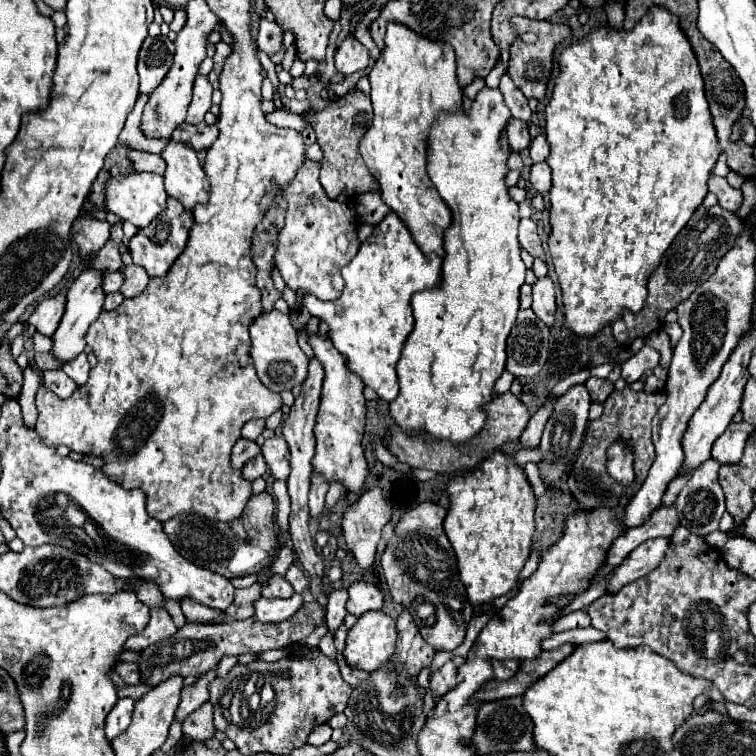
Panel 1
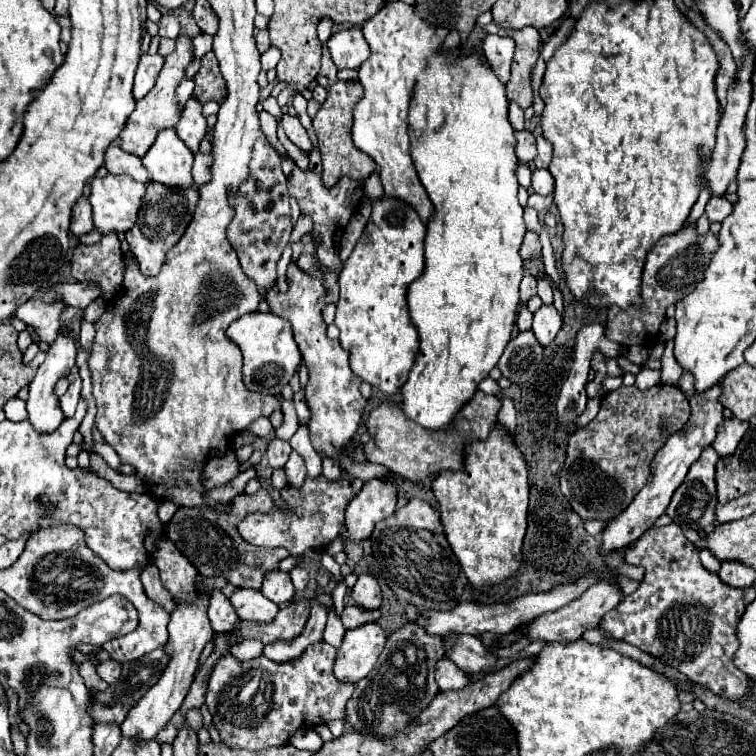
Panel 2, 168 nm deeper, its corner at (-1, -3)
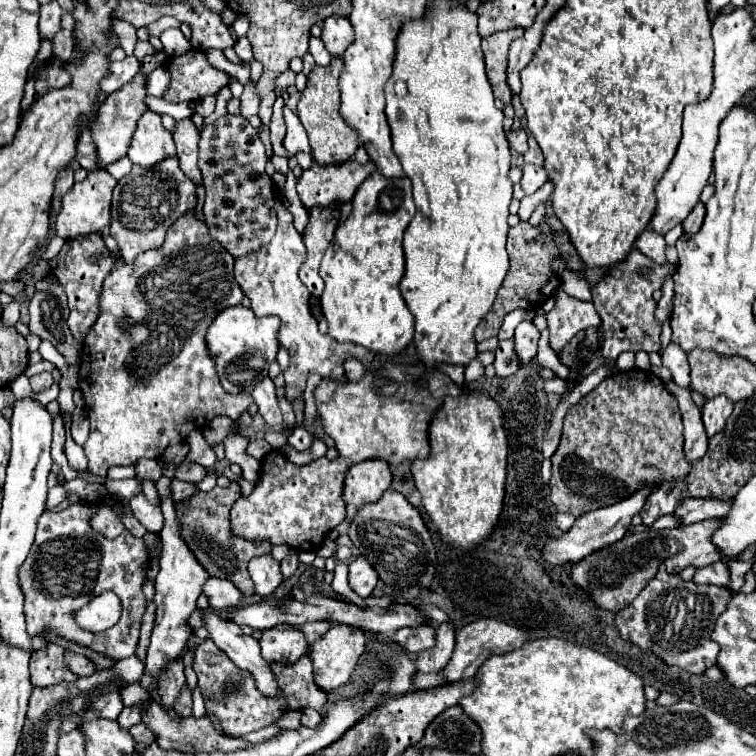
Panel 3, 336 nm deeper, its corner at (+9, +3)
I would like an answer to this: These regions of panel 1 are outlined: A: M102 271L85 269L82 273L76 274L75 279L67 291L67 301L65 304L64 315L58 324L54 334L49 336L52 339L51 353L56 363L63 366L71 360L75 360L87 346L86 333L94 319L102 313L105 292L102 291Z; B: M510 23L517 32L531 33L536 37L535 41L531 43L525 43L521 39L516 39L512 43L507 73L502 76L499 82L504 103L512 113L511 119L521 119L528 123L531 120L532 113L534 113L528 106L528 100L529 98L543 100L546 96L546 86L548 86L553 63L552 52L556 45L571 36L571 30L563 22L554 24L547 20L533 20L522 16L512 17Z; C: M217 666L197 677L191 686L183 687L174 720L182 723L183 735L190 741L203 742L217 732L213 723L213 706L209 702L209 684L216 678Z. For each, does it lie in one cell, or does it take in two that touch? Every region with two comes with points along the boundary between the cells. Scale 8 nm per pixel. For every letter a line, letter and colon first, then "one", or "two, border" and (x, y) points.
A: one
B: two, border (507, 73), (511, 81), (528, 98)
C: two, border (208, 702), (202, 703), (180, 722)

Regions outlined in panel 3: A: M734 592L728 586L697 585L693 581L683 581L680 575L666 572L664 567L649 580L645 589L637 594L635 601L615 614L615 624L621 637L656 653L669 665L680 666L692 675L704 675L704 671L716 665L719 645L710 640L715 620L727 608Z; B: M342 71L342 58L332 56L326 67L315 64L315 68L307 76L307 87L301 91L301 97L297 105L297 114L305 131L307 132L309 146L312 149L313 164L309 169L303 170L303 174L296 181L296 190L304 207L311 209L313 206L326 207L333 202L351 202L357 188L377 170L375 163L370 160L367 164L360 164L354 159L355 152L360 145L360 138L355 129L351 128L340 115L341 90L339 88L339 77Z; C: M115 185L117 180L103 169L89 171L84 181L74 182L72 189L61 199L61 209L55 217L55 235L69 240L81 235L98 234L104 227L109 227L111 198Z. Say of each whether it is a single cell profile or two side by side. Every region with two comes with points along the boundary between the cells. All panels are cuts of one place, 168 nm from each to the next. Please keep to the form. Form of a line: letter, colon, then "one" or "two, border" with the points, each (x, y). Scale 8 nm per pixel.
A: one
B: two, border (353, 158), (338, 164), (319, 164), (314, 159)
C: one

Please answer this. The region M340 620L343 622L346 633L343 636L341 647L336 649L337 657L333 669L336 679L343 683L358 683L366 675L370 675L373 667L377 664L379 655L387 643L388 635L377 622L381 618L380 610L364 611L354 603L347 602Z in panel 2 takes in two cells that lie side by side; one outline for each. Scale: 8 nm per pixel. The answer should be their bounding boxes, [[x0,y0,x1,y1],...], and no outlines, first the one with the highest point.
[[340,602,381,630],[333,622,387,684]]

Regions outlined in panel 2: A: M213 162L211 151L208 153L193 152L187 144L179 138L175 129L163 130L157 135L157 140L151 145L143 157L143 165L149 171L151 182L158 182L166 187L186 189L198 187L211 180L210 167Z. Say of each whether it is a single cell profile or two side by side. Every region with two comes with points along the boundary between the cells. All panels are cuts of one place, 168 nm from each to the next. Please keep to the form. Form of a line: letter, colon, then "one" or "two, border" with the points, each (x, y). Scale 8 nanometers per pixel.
A: two, border (196, 152), (190, 169), (194, 185)

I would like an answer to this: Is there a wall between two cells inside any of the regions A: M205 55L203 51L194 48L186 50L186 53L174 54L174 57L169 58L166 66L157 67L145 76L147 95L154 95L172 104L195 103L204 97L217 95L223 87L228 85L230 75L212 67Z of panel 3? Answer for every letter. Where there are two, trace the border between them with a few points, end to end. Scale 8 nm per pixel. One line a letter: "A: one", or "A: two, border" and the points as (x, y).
A: two, border (166, 66), (165, 68), (169, 73), (169, 81), (161, 94), (162, 97)

